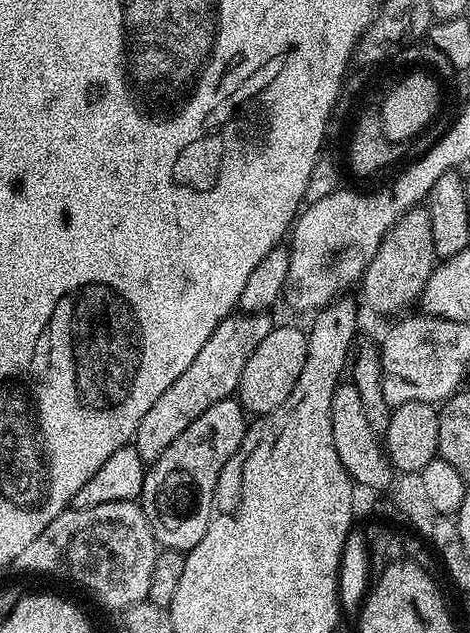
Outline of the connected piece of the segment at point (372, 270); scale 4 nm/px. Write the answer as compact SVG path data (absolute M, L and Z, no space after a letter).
M426 208L410 209L405 215L401 215L399 222L385 235L381 247L377 247L377 255L363 273L361 290L363 289L364 303L383 317L394 318L396 315L406 314L410 310L407 308L422 298L425 283L436 264L433 227L429 223Z

